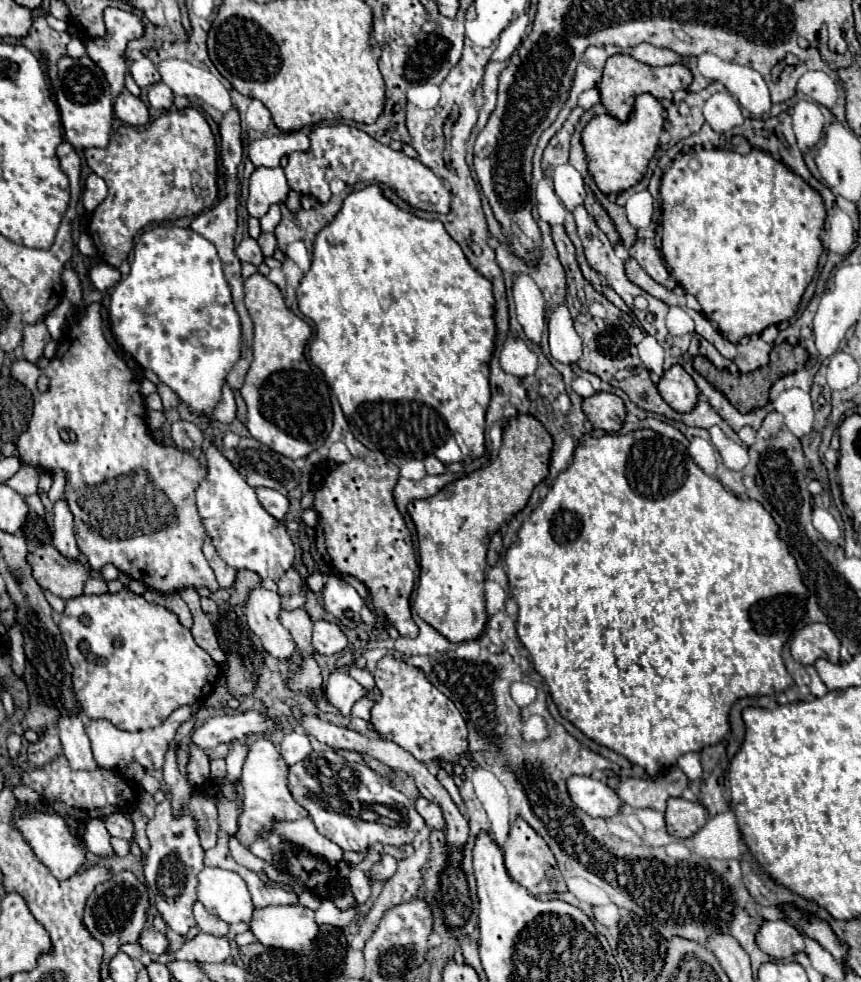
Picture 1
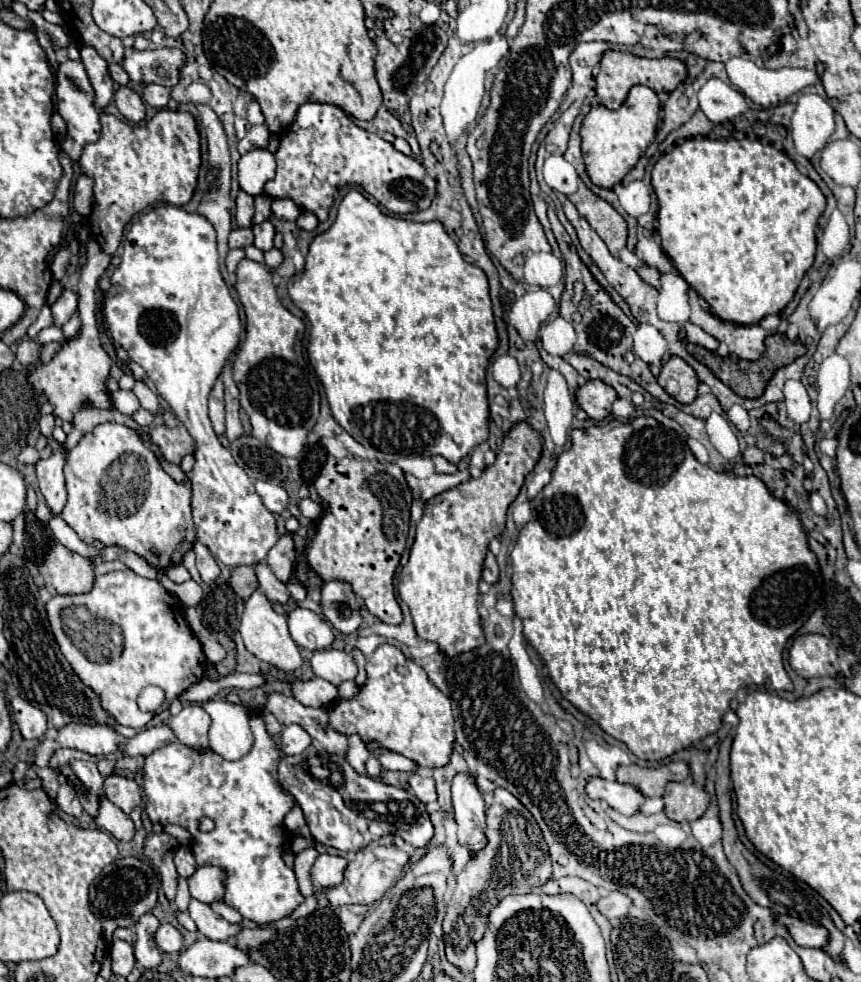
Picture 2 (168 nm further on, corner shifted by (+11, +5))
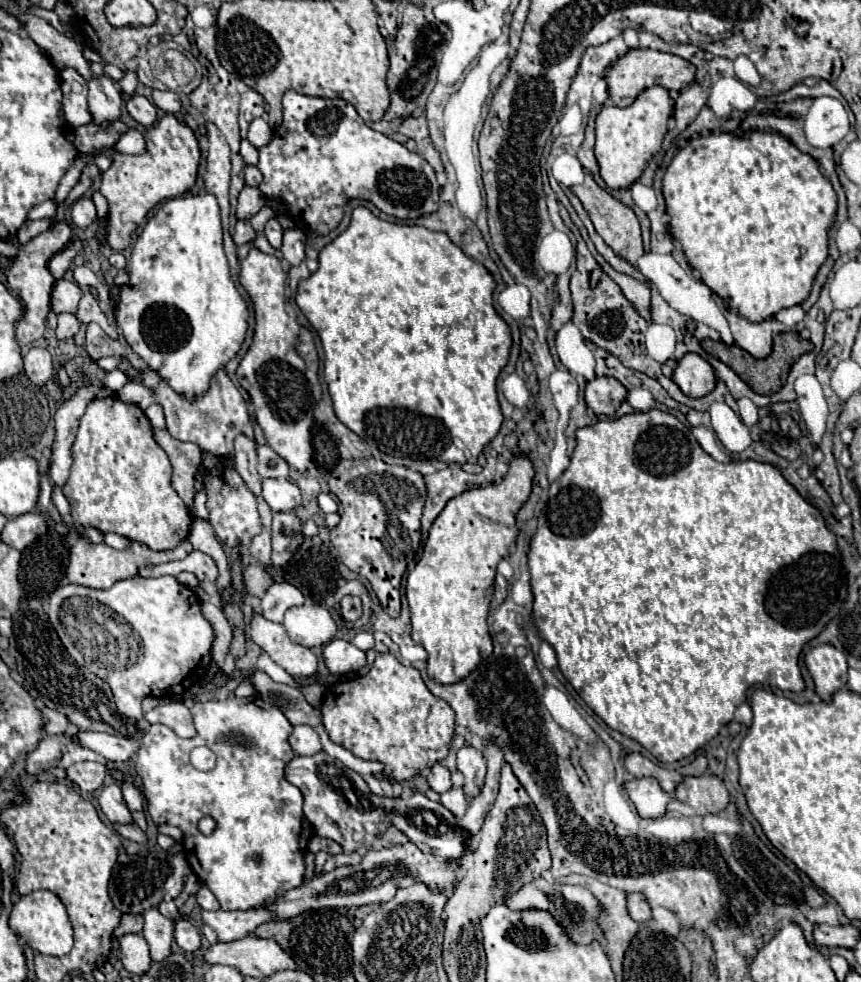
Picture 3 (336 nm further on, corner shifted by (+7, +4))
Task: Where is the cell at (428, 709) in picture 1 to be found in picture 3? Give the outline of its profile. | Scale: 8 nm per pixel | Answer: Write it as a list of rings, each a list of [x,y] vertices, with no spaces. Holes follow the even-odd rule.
[[[379,653],[367,675],[333,685],[321,705],[331,741],[361,759],[385,763],[383,777],[405,781],[447,757],[455,735],[449,703],[435,697],[415,667],[405,667],[391,653]]]

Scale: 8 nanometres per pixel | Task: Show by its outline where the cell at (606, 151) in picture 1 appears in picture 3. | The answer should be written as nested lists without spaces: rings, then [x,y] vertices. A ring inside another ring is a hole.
[[[653,85],[643,93],[639,93],[637,99],[625,109],[605,105],[599,111],[595,119],[595,133],[597,133],[595,155],[599,163],[599,173],[607,187],[625,189],[641,177],[647,161],[661,149],[671,113],[673,113],[673,101],[667,89],[659,85]]]

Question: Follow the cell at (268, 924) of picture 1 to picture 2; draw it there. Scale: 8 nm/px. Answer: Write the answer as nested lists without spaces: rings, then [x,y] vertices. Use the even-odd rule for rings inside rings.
[[[251,714],[249,722],[255,736],[255,744],[251,752],[243,758],[229,762],[209,748],[191,748],[175,740],[145,756],[141,786],[145,794],[147,818],[159,824],[179,824],[189,830],[191,852],[195,856],[197,866],[211,864],[225,870],[223,902],[235,908],[243,918],[251,918],[257,924],[265,924],[289,916],[289,912],[303,902],[303,896],[299,892],[295,872],[283,862],[283,846],[291,842],[291,832],[285,828],[283,818],[295,806],[295,798],[285,792],[277,782],[277,764],[281,760],[279,738],[267,732],[261,714]],[[203,816],[209,816],[215,822],[215,830],[207,834],[199,830],[199,818]]]

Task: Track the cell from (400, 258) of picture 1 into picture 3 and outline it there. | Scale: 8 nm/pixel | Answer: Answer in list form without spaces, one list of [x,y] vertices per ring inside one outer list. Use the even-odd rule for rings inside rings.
[[[359,205],[353,209],[349,227],[335,237],[329,245],[319,251],[319,269],[303,279],[297,287],[295,301],[299,309],[305,313],[309,323],[321,337],[323,345],[323,373],[329,385],[329,393],[333,399],[337,419],[355,431],[363,441],[383,451],[383,435],[385,435],[385,451],[393,457],[409,457],[409,459],[439,459],[445,463],[475,463],[483,447],[497,435],[503,413],[497,401],[497,375],[505,367],[511,349],[511,333],[507,323],[497,315],[493,307],[493,289],[495,279],[491,273],[471,257],[467,257],[443,231],[429,231],[419,225],[401,225],[375,217],[367,207]]]

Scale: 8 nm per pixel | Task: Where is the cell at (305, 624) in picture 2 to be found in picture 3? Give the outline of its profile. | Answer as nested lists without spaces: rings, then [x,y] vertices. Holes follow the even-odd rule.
[[[315,603],[287,609],[283,625],[291,641],[303,647],[323,647],[333,641],[337,633],[337,625],[331,613]]]

